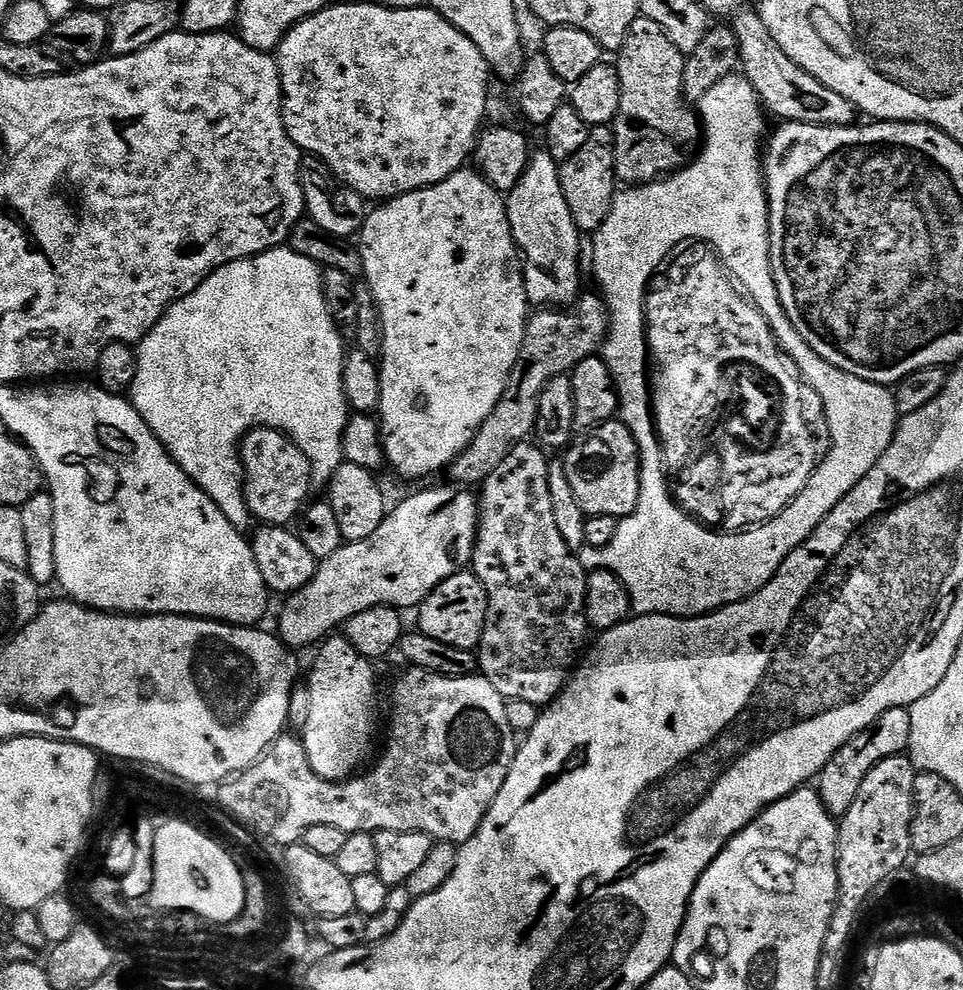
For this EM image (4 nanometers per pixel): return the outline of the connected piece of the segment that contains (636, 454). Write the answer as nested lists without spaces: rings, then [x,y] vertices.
[[[618,418],[591,429],[585,436],[588,436],[585,440],[577,439],[562,457],[566,478],[570,478],[578,506],[582,506],[587,517],[629,516],[638,506],[640,497],[640,451],[636,439]]]

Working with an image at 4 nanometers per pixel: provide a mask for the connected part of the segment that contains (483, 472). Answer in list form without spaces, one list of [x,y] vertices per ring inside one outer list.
[[[584,294],[567,310],[537,312],[540,313],[537,316],[535,313],[526,326],[522,350],[518,354],[518,362],[514,366],[504,397],[498,402],[490,418],[486,418],[472,445],[451,466],[453,485],[483,485],[484,480],[490,478],[490,474],[494,474],[494,470],[498,470],[502,462],[506,462],[506,454],[510,454],[514,446],[525,443],[535,433],[542,390],[546,390],[546,386],[554,378],[569,375],[572,369],[577,368],[586,358],[597,355],[604,347],[610,321],[608,305],[603,296]]]

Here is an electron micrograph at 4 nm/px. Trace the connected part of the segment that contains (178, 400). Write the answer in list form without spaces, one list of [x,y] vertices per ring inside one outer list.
[[[281,246],[272,248],[268,252],[260,252],[251,260],[235,260],[224,264],[218,270],[211,272],[189,296],[175,300],[165,310],[164,317],[144,335],[136,348],[138,378],[134,378],[130,399],[140,417],[146,422],[146,426],[150,426],[152,433],[160,439],[162,446],[172,455],[177,466],[216,503],[218,510],[226,514],[226,518],[235,528],[244,530],[247,529],[248,520],[250,521],[250,513],[244,497],[244,464],[240,460],[240,446],[253,428],[273,428],[291,438],[298,446],[298,450],[302,450],[302,454],[306,454],[310,462],[313,485],[327,485],[328,481],[334,478],[336,471],[346,462],[342,442],[350,409],[344,393],[345,355],[346,341],[337,330],[334,318],[326,306],[321,266],[310,258],[296,253],[292,247]]]

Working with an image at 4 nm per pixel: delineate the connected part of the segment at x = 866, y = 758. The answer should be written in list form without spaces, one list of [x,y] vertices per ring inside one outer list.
[[[891,708],[877,718],[876,723],[869,726],[865,732],[860,732],[846,746],[842,746],[830,758],[818,777],[818,791],[834,818],[842,818],[854,806],[858,798],[858,790],[862,790],[862,782],[866,782],[866,774],[891,756],[907,753],[910,742],[910,714],[908,708]]]

